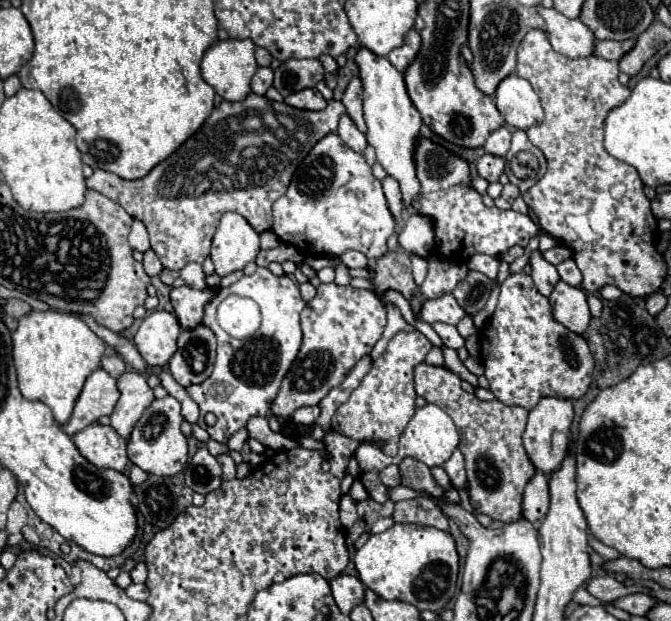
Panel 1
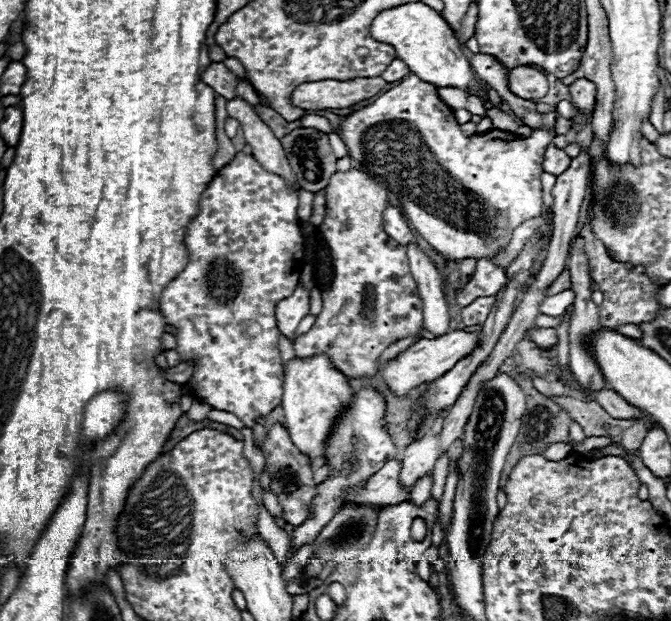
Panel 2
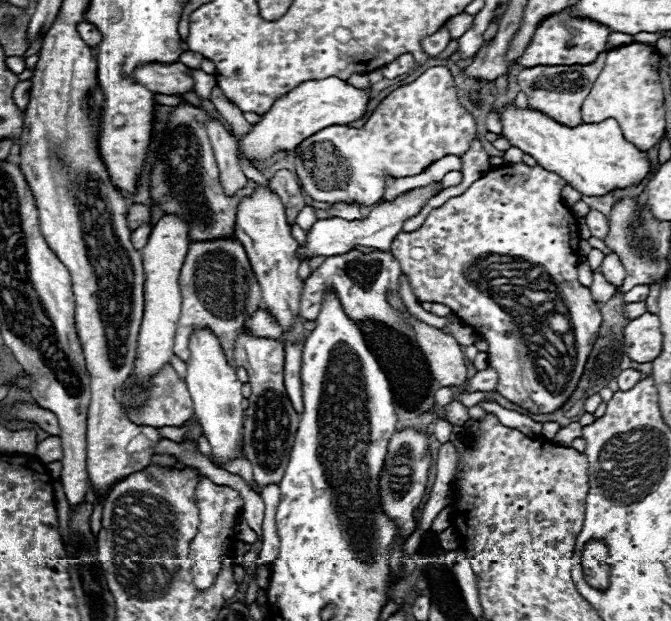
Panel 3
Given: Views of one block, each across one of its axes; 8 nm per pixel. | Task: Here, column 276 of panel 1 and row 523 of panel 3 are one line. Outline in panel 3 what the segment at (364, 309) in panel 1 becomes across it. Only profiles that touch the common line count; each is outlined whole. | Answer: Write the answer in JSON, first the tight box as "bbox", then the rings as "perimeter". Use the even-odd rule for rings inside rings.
{"bbox":[378,428,430,542],"perimeter":[[[404,428],[390,438],[382,474],[380,474],[380,484],[378,484],[380,506],[382,506],[382,512],[396,522],[398,536],[404,542],[416,530],[416,518],[412,512],[424,498],[424,490],[428,484],[428,468],[430,468],[430,452],[428,452],[428,440],[422,432],[414,428]]]}

